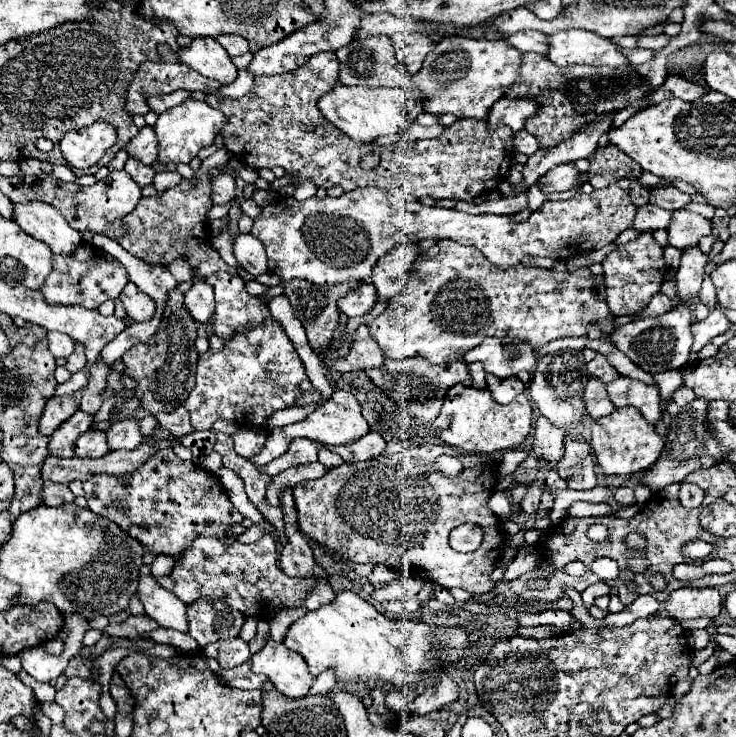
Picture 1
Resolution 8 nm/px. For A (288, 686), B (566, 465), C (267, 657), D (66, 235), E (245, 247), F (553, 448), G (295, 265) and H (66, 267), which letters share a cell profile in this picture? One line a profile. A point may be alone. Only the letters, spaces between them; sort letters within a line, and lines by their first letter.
A C
B
D
E
F
G
H

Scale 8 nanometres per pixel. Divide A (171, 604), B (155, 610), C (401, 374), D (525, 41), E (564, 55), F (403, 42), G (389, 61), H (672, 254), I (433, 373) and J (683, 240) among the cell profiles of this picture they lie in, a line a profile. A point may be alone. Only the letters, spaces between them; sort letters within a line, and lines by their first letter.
A B
C I
D
E
F
G
H
J

